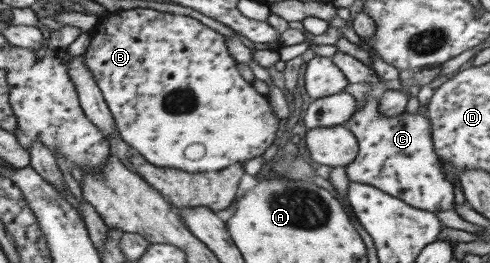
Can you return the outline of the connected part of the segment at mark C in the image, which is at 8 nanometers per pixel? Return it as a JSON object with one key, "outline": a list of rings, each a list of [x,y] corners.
{"outline":[[[368,92],[364,97],[364,107],[356,111],[344,124],[356,137],[358,152],[356,158],[346,165],[346,178],[349,182],[369,184],[385,194],[398,198],[408,206],[416,207],[428,212],[450,210],[454,204],[454,190],[441,169],[441,160],[434,153],[431,139],[431,124],[428,118],[418,113],[401,114],[396,117],[386,117],[378,111],[378,92]]]}

